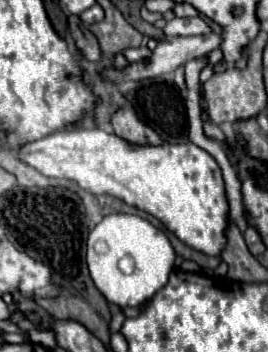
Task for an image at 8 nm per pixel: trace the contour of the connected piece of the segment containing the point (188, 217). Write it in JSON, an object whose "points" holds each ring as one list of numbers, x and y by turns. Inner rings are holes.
{"points":[[74,128,70,132,52,132,42,140,34,140,30,144,22,144,16,150,20,162,40,170,44,176,68,178,78,182,84,190,92,194,110,194,116,196,140,210,146,210,160,218,168,230,172,230,182,242,210,256,218,256,222,246,226,244,224,228,226,228,226,212,228,202,224,196,224,180,216,160,194,144,164,144,164,146,132,146,122,138,102,130,102,128]]}

